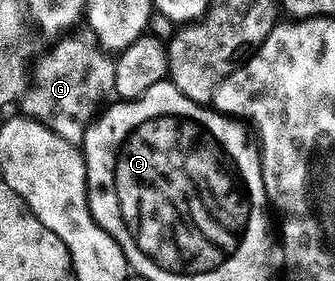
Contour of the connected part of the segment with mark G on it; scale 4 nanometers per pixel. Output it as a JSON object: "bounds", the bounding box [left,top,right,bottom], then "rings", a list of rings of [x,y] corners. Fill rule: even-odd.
{"bounds":[20,30,115,146],"rings":[[[83,30],[79,36],[73,36],[61,39],[64,41],[48,56],[37,61],[32,72],[32,87],[22,97],[20,107],[30,119],[39,120],[45,128],[51,128],[57,136],[78,146],[100,109],[115,95],[114,60],[111,53],[100,47],[93,32]]]}

